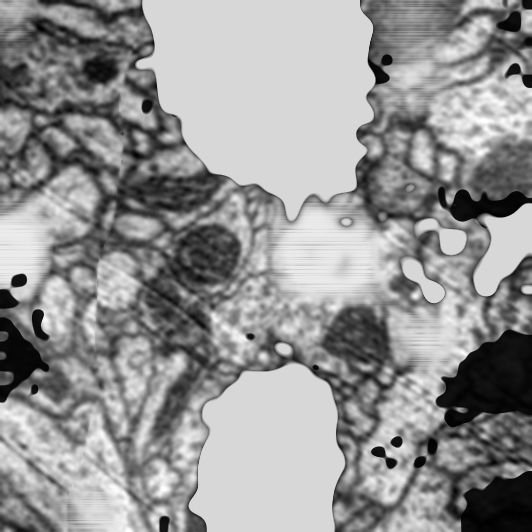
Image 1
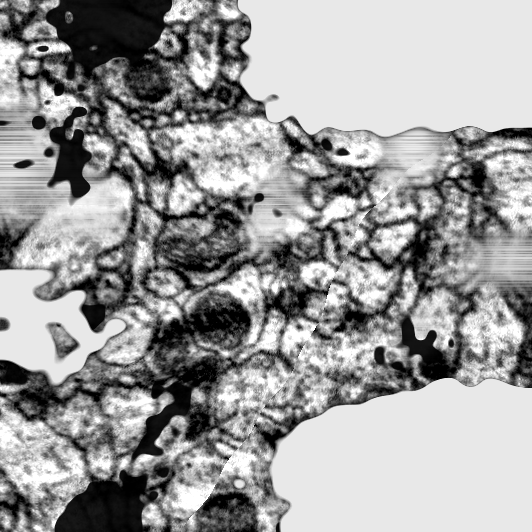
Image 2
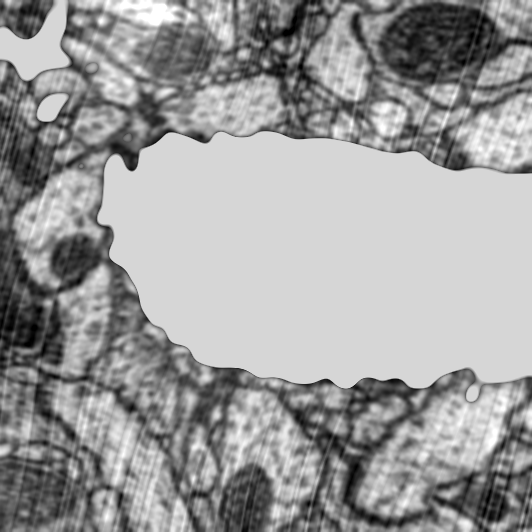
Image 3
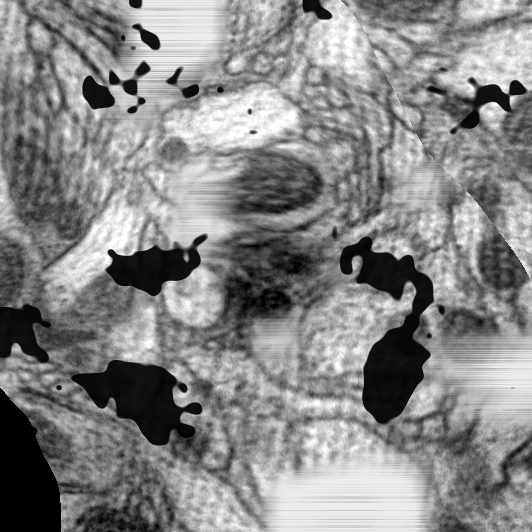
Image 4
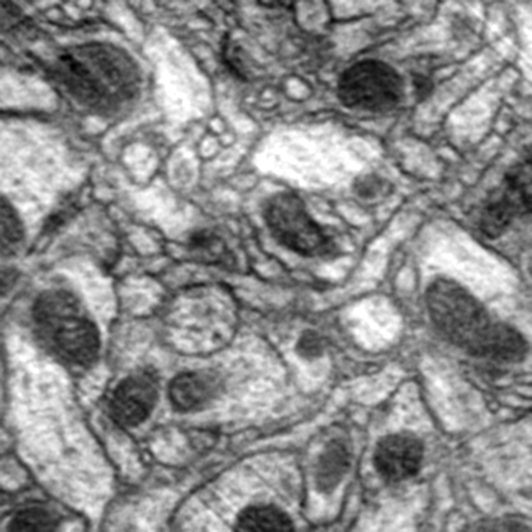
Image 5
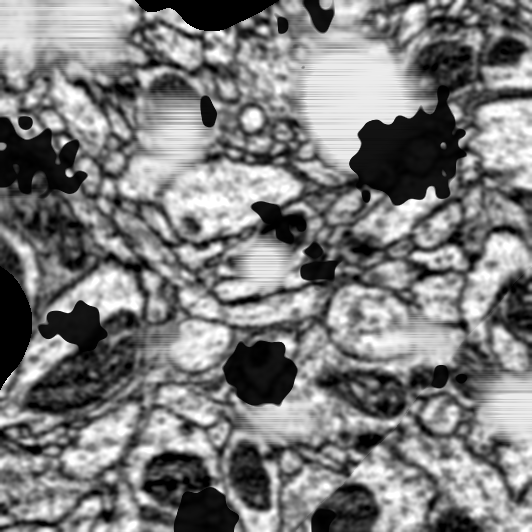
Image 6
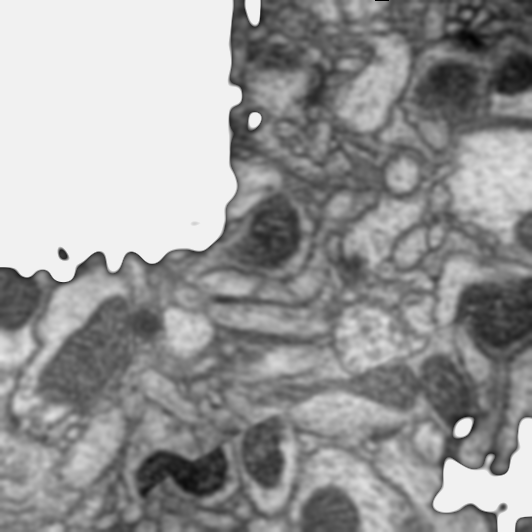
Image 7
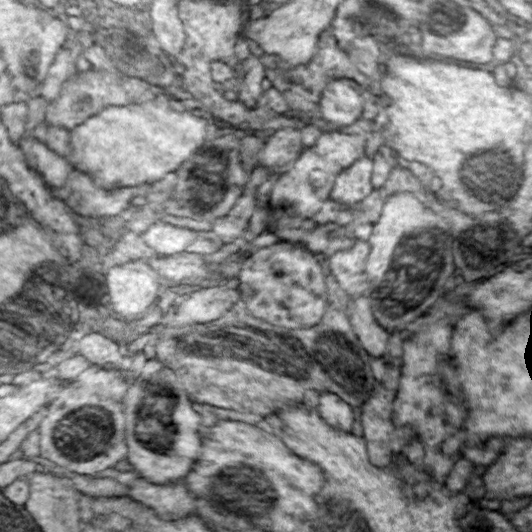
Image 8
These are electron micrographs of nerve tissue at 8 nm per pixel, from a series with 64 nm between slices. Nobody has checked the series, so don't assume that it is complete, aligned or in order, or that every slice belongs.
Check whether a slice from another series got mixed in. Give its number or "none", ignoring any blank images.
none

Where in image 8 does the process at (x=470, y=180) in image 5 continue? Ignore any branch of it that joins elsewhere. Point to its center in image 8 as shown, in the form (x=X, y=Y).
(x=16, y=116)

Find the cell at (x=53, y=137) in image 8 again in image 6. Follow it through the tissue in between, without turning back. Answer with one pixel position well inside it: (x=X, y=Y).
(x=156, y=218)

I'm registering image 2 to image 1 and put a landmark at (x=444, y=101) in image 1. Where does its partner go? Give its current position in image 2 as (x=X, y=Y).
(x=504, y=165)

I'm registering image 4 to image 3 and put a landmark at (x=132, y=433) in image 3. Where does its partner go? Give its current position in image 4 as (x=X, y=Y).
(x=191, y=468)

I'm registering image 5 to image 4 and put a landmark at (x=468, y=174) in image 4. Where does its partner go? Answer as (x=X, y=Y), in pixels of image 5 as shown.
(x=65, y=286)

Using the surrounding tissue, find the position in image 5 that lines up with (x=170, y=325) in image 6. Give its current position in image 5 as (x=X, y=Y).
(x=396, y=295)

